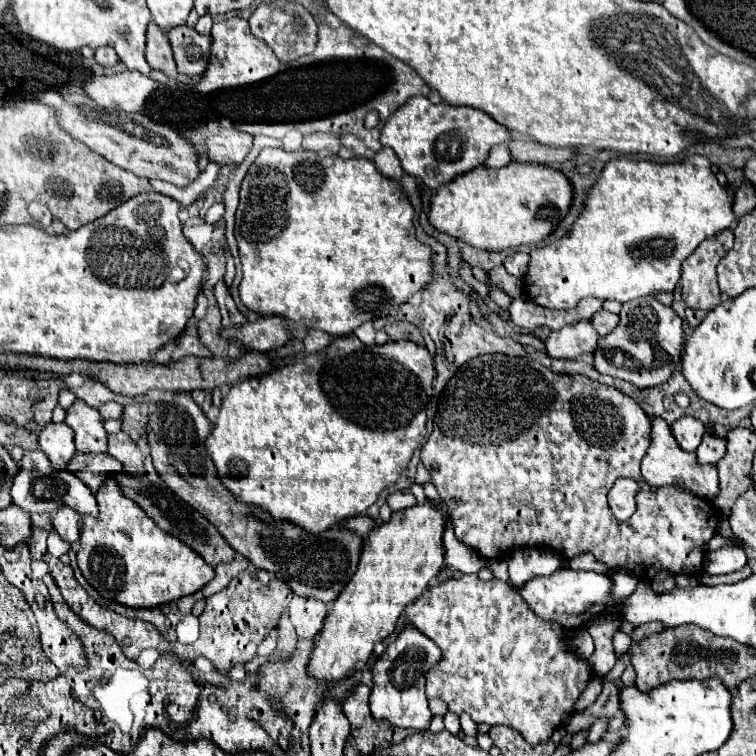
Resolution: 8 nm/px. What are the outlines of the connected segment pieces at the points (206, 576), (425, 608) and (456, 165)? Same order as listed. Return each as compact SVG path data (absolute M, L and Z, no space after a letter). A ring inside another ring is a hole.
M106 484L100 488L100 494L96 494L96 500L100 504L100 516L84 516L82 518L82 534L80 534L80 550L78 550L78 566L88 580L88 584L102 594L102 598L118 602L128 608L156 608L168 602L174 602L182 596L194 594L200 588L204 588L214 578L214 568L206 564L192 548L188 548L184 542L176 540L176 536L170 536L168 532L160 530L146 512L126 496L122 496L120 488L116 484Z
M466 574L462 578L448 578L444 584L428 586L412 602L408 622L442 650L440 662L426 674L426 696L444 700L448 710L456 714L468 712L478 724L486 722L488 726L502 724L514 728L528 744L550 740L554 728L570 716L576 698L592 678L588 662L580 660L580 656L566 646L564 628L538 618L518 590L498 578L484 582L478 574Z
M412 96L412 100L392 112L380 132L382 146L392 148L400 158L402 168L420 178L432 192L436 192L440 184L480 166L494 144L506 144L508 140L508 130L488 114L476 108L450 106L446 102L432 104L424 96Z

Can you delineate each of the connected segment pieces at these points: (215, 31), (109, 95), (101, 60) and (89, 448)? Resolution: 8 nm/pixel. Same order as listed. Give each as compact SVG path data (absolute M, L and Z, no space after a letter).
M228 18L222 22L216 22L212 26L212 54L206 72L202 74L200 82L194 86L200 94L216 92L216 90L230 90L240 88L248 84L256 84L260 80L266 80L280 72L282 62L276 58L276 54L268 48L268 44L260 38L256 38L250 32L250 24L244 18Z
M126 70L112 76L90 76L84 90L98 106L106 110L142 112L158 86L160 84L150 76L136 70Z
M110 46L96 50L96 62L98 62L100 66L114 66L114 64L118 64L118 60L120 60L118 54L116 54L114 48L110 48Z
M76 400L68 408L66 422L76 434L78 452L86 454L108 452L108 432L104 430L104 420L96 408L90 408L86 402Z

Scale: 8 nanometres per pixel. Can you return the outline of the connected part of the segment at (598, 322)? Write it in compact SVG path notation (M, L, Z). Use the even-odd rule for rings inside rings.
M600 310L600 312L596 312L596 314L590 318L590 322L592 322L592 326L596 328L596 332L598 332L600 336L606 336L608 332L612 332L612 330L616 328L616 324L618 324L618 314L610 314L610 312L606 312L606 310Z

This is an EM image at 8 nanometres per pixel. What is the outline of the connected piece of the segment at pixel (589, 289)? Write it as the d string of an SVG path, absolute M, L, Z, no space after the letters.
M690 156L674 164L628 158L610 160L598 182L590 188L586 206L570 234L560 242L530 252L530 270L524 276L524 292L536 304L556 310L570 310L584 296L628 302L640 296L650 296L658 290L672 292L680 280L682 262L700 246L700 242L734 224L736 216L732 204L732 186L720 186L704 156Z

